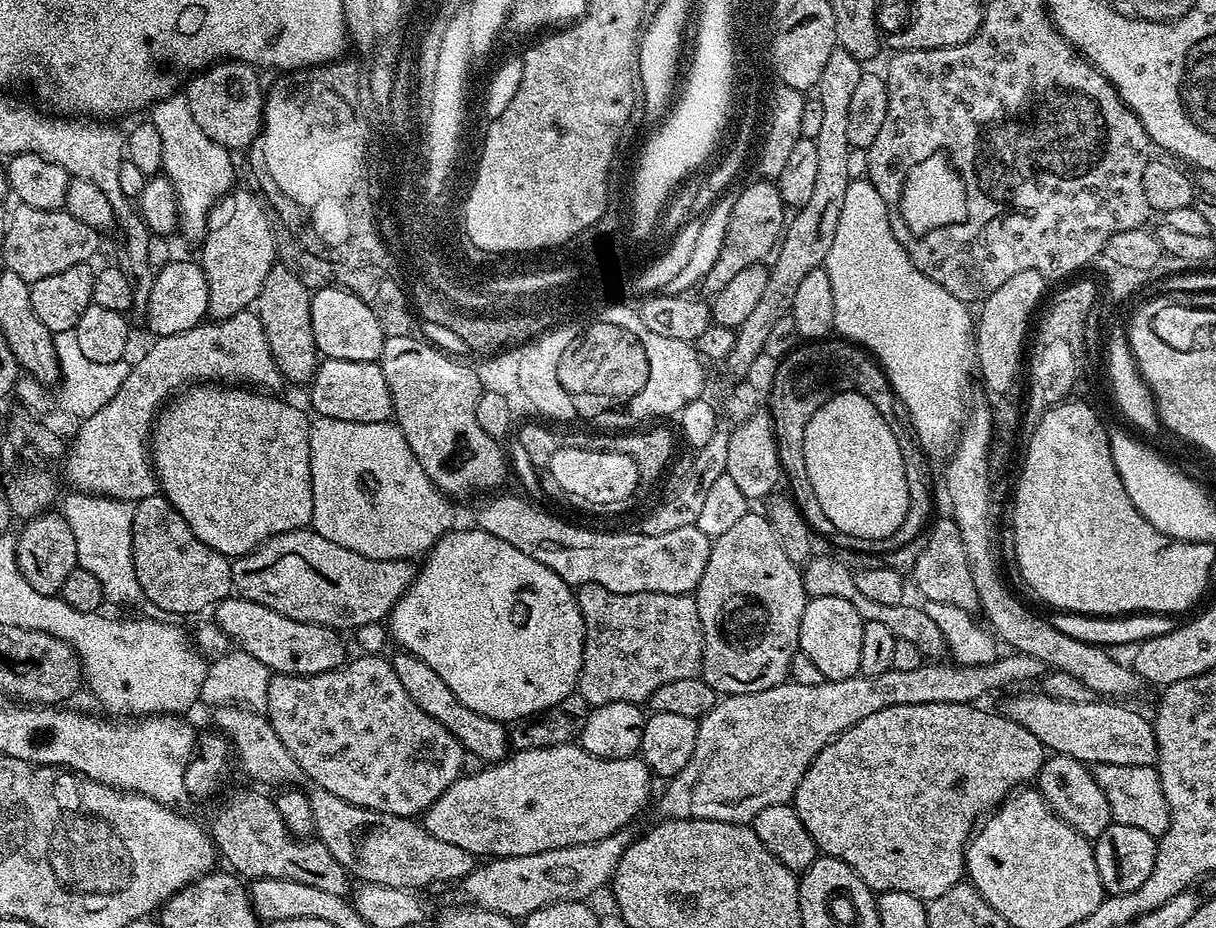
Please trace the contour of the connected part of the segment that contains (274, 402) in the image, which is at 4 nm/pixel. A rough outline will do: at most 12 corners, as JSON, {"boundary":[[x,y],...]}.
{"boundary":[[197,382],[150,437],[159,491],[218,554],[314,514],[310,420]]}

